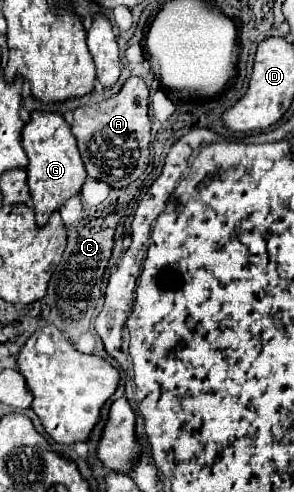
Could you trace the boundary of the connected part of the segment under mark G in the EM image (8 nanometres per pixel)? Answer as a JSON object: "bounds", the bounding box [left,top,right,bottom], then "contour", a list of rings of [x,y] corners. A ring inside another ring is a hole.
{"bounds":[22,111,86,227],"contour":[[[32,111],[30,121],[24,125],[22,141],[28,153],[26,173],[28,173],[32,205],[36,203],[36,211],[34,211],[36,223],[38,227],[42,227],[46,225],[52,211],[60,209],[70,197],[74,197],[82,189],[86,181],[86,171],[78,153],[76,139],[70,131],[70,125],[56,111]]]}

